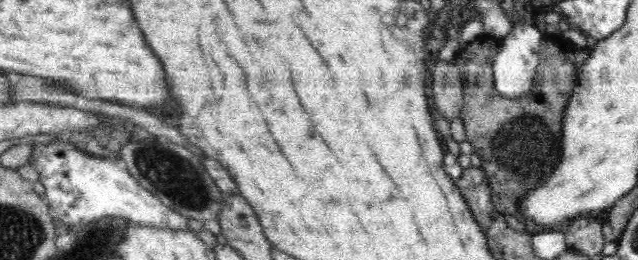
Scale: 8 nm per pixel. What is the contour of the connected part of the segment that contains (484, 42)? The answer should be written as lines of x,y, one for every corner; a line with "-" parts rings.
482,34
476,40
470,41
464,48
459,49
453,57
454,63
460,69
460,79
463,84
464,104
459,114
467,136
467,141
471,142
474,152
481,159
481,166
486,171
488,184
492,189
492,198
496,206
496,211
502,216
512,215
517,217
520,222
524,222
529,235
540,234
545,228
536,225
532,221
526,221
520,215
520,199
533,186
540,182
548,174
559,161
561,155
561,142
563,138
563,114
567,109
568,101
571,100
570,94
574,92
574,80
576,80
576,70
586,62
591,51
587,48
576,47
576,50
562,50
558,52
558,46
554,46
551,38
544,37
542,39
540,50
542,50
542,58
539,60
540,80
534,80
532,88
526,94
520,95
520,98
508,98
498,93
498,89
494,87
493,62
497,52
502,46
502,37
493,37

